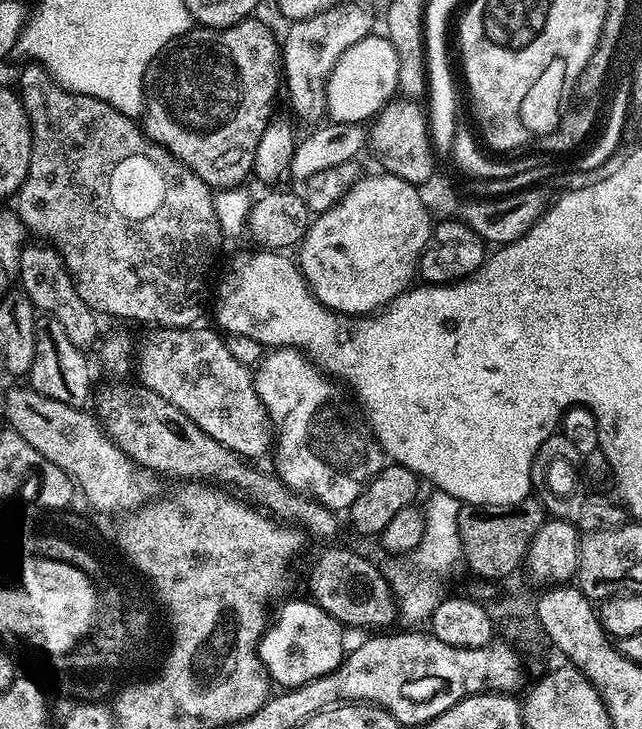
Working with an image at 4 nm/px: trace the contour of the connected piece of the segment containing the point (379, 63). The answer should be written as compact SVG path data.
M373 32L346 50L327 80L327 117L333 123L365 123L379 115L381 109L399 91L397 51L385 35Z

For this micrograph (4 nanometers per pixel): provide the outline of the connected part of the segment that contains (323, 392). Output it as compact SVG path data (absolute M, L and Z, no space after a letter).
M280 346L269 351L255 369L254 379L258 398L262 398L274 429L274 450L277 451L275 475L290 490L325 504L337 514L343 513L386 466L384 449L376 441L357 401L352 396L344 396L343 390L328 372L321 370L305 353L292 346Z

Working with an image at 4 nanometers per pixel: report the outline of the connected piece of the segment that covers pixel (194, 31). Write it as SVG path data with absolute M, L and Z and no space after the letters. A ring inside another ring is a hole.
M249 18L246 20L239 20L234 26L230 26L229 28L205 28L203 26L193 27L191 30L184 33L183 36L178 40L173 40L171 44L168 45L167 48L164 49L162 55L153 63L147 77L146 77L146 95L144 97L144 110L142 113L142 128L146 133L149 140L152 141L153 144L160 144L168 151L168 155L172 157L174 160L181 160L185 166L194 174L198 174L198 178L202 178L202 182L206 182L208 187L213 190L219 189L228 189L235 188L237 186L243 185L245 183L244 179L249 179L250 173L252 171L252 163L254 162L254 150L258 150L258 138L262 138L262 130L266 130L266 126L268 125L268 121L270 117L273 115L272 112L272 99L276 96L276 84L278 88L278 40L272 37L272 32L267 28L266 25L263 24L262 21L256 20L257 18Z

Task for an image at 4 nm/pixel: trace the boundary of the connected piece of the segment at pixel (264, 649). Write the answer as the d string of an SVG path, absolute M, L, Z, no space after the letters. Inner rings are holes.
M309 599L288 600L280 608L276 621L260 638L260 661L281 689L297 688L319 676L330 674L346 655L345 629L332 616L317 608Z

